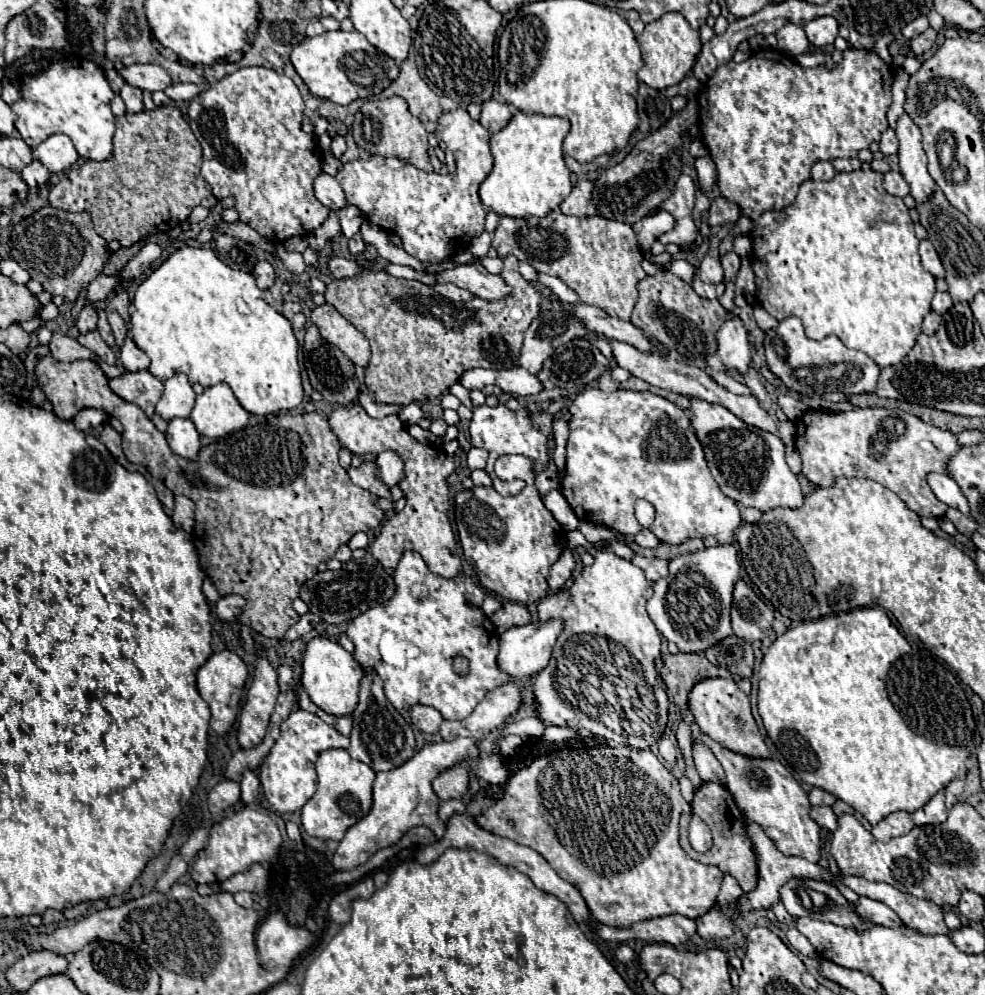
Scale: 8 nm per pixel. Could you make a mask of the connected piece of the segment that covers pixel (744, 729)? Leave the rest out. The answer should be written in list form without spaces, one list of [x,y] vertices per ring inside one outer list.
[[[708,677],[698,681],[688,695],[688,707],[696,717],[696,723],[700,729],[710,735],[712,739],[720,741],[730,751],[748,755],[748,757],[770,757],[770,751],[764,743],[762,733],[758,731],[758,725],[750,711],[750,699],[748,695],[738,687],[734,679],[724,677]]]

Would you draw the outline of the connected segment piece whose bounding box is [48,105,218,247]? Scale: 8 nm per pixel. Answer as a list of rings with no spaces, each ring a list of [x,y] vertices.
[[[176,107],[124,113],[116,119],[112,159],[84,161],[50,189],[48,199],[62,211],[88,211],[100,237],[130,247],[148,235],[180,225],[196,205],[214,207],[218,203],[200,175],[200,165],[202,147]]]

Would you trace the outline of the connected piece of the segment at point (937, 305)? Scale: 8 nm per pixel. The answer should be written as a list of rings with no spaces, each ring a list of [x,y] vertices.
[[[936,293],[934,295],[934,299],[932,299],[932,309],[936,311],[936,313],[946,313],[948,309],[952,307],[952,299],[950,299],[950,295],[948,293]]]

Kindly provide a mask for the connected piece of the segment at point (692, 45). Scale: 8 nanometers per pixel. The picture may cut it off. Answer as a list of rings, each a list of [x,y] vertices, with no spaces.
[[[664,13],[660,19],[648,23],[644,33],[638,37],[638,43],[642,49],[642,61],[644,61],[642,69],[638,71],[638,79],[658,91],[680,83],[692,69],[696,55],[702,47],[700,33],[694,31],[680,13]]]

